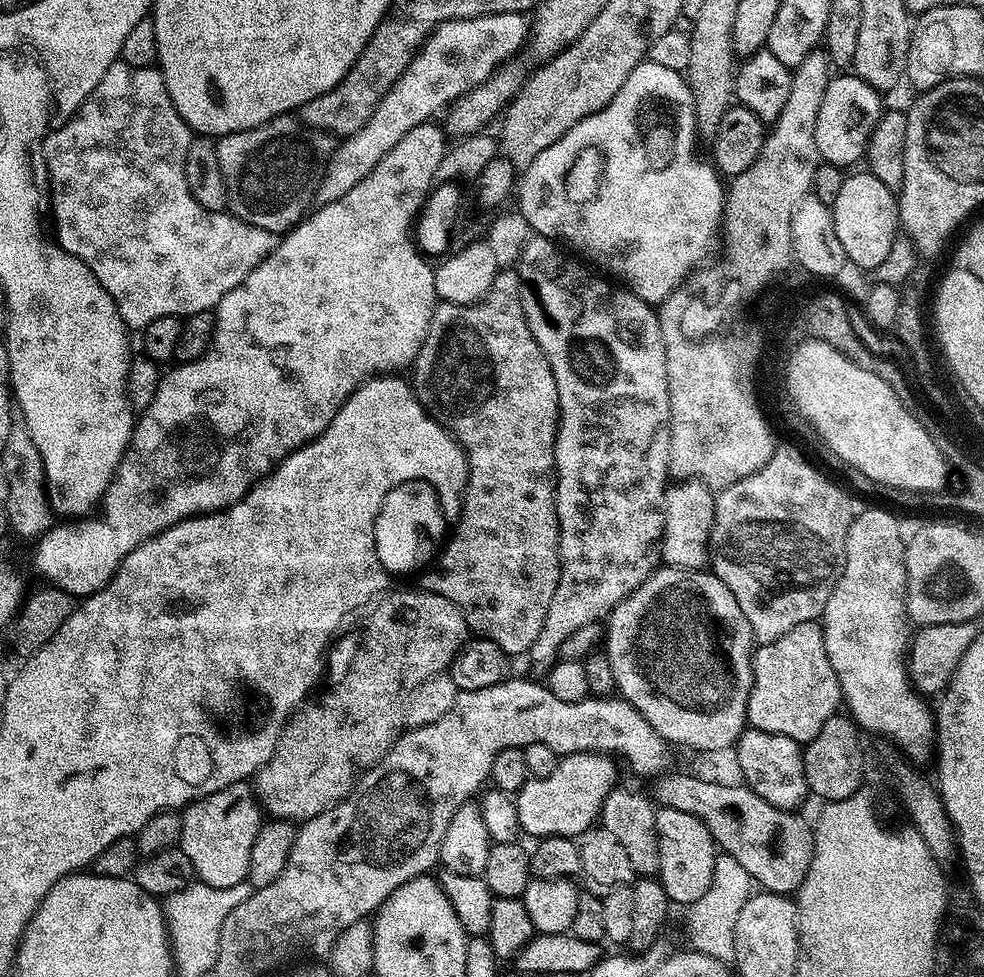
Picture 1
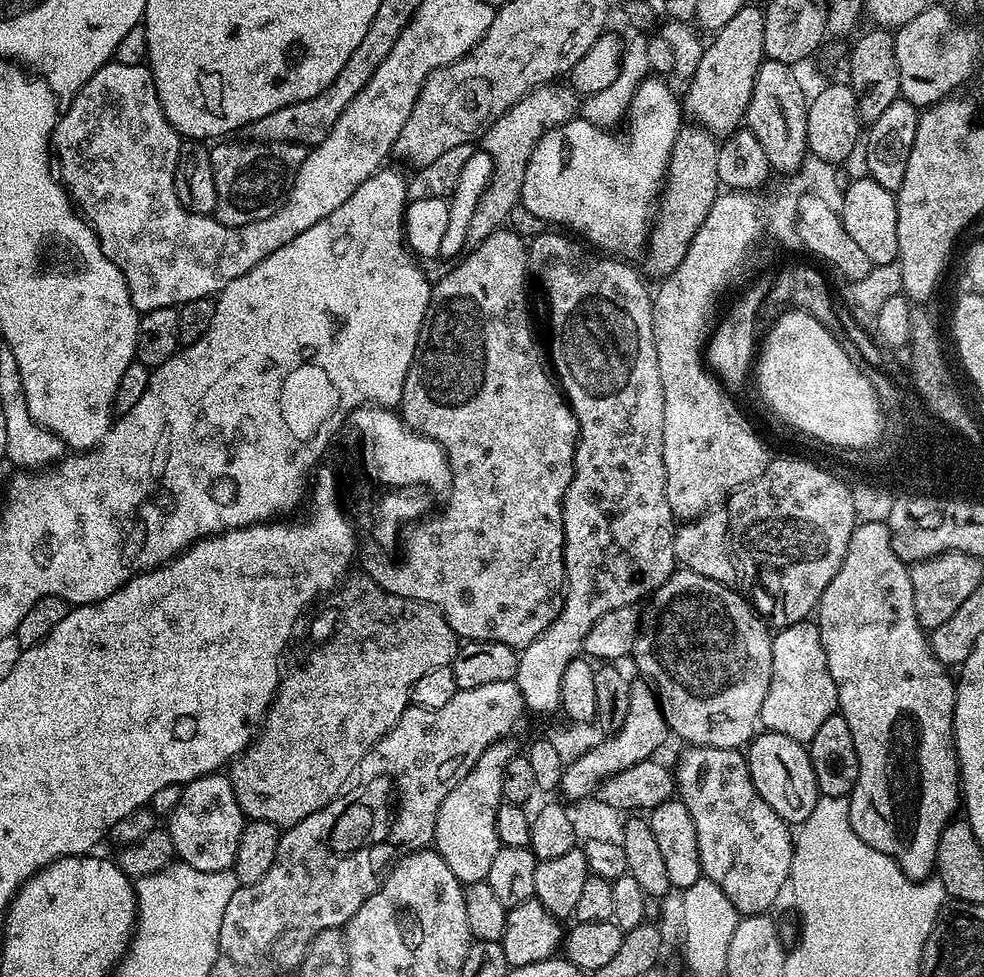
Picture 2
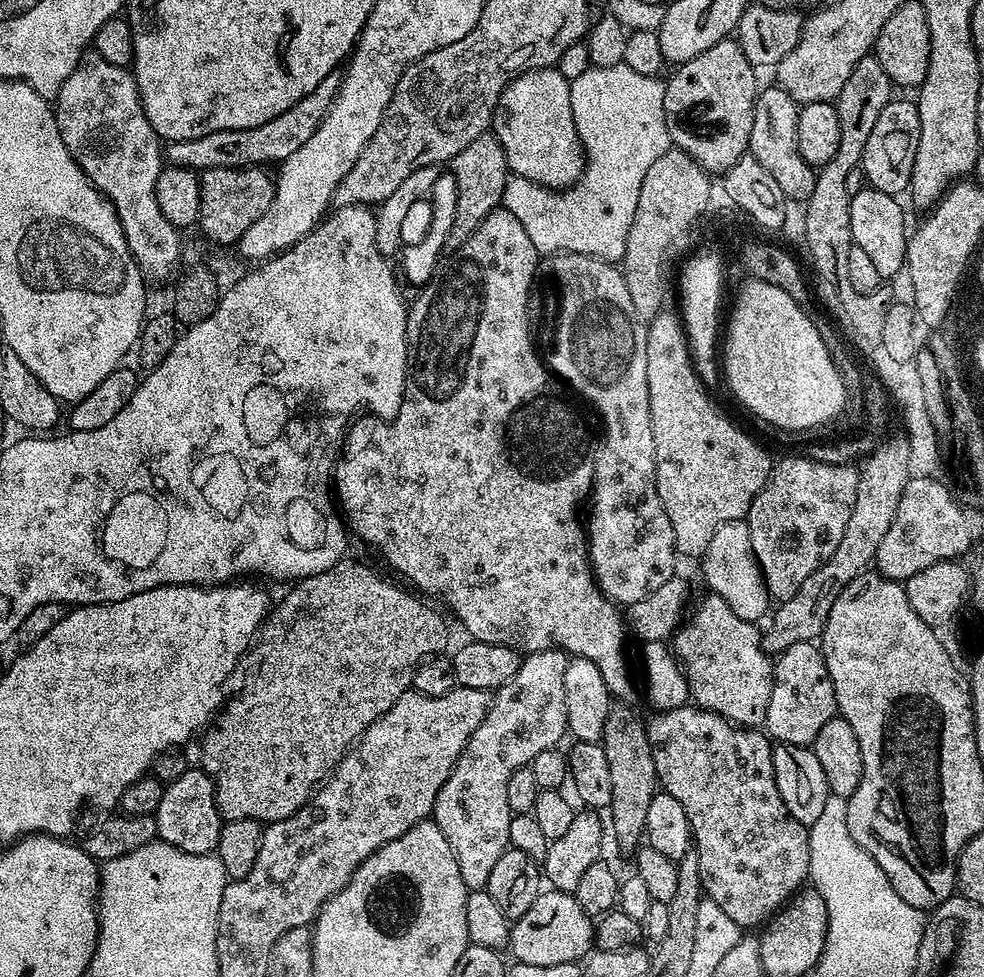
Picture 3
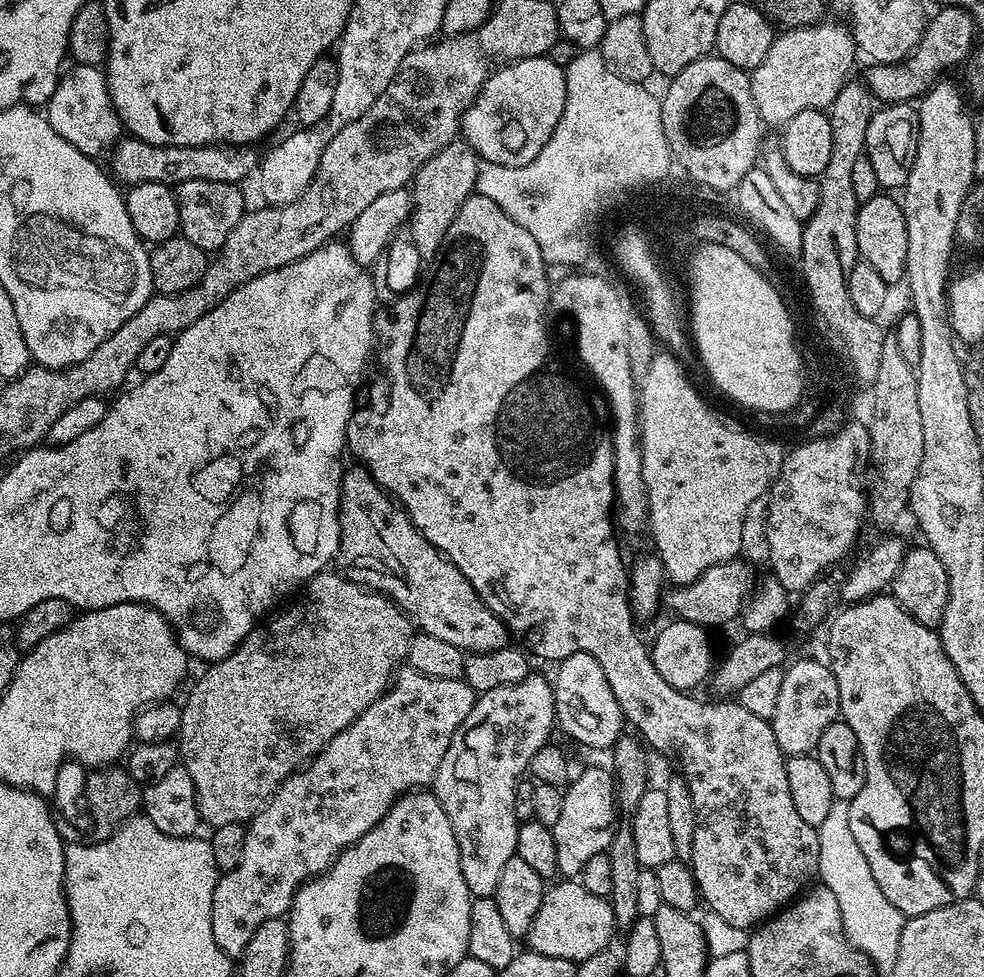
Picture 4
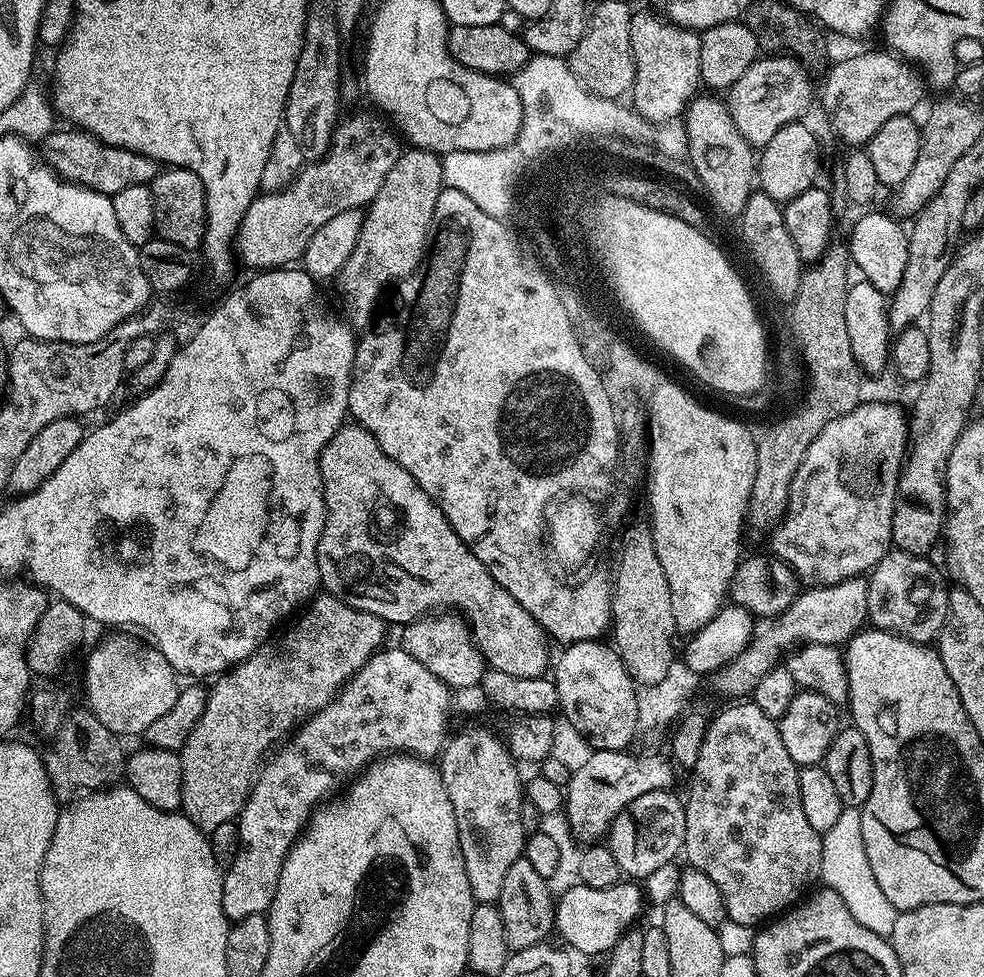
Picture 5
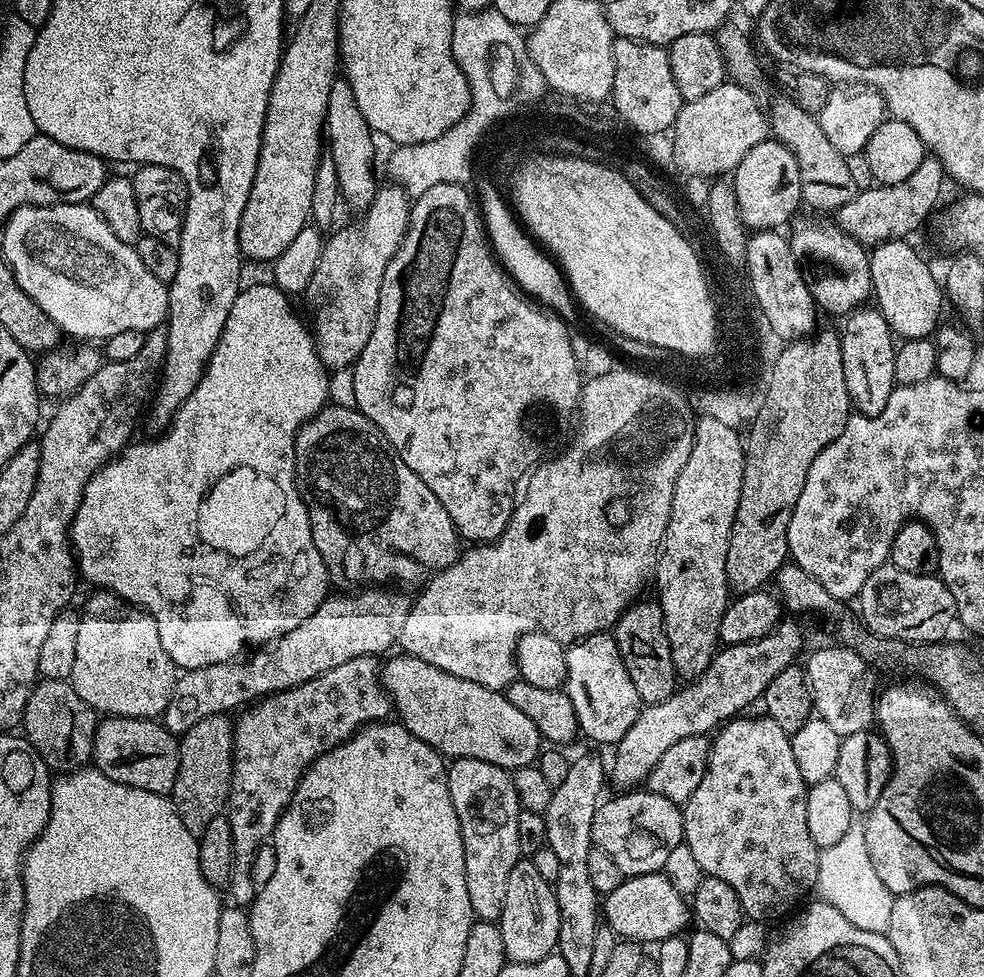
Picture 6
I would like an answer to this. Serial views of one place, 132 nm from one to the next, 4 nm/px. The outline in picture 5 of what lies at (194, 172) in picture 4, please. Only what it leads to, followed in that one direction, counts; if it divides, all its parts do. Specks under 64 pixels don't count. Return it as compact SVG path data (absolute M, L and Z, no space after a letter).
M54 130L42 141L43 163L61 180L67 180L70 184L81 184L84 188L101 192L104 196L113 196L118 194L118 190L126 190L126 186L148 184L156 177L158 164L151 157L118 146L101 144L96 137L89 136L83 130L71 131Z

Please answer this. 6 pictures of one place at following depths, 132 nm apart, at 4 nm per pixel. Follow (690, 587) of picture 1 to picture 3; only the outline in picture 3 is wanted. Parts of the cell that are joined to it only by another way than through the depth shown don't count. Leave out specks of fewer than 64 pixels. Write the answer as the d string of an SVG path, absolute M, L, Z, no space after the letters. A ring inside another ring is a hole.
M708 596L700 604L700 609L689 615L686 622L681 623L670 640L670 647L688 679L688 694L695 707L705 708L708 712L717 712L732 724L742 728L759 729L766 718L766 706L770 706L770 690L772 689L772 670L774 667L770 656L761 644L761 633L755 632L752 626L736 626L741 623L738 614L729 601L720 596ZM689 619L689 620L688 620ZM723 624L733 624L740 628L723 628ZM704 628L712 628L704 636Z

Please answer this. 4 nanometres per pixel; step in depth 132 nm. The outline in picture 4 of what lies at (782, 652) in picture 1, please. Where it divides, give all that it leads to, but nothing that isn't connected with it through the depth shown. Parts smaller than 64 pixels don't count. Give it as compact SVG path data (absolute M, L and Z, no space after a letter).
M823 659L796 660L784 668L782 690L778 694L778 707L771 718L774 738L778 738L778 746L785 757L806 756L815 753L818 738L840 716L840 699L838 698L838 682L831 668Z

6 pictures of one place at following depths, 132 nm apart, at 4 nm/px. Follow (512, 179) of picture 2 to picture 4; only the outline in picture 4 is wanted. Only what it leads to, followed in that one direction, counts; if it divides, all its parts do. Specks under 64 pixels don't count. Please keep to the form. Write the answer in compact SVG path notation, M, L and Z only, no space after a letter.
M457 138L451 140L442 150L438 150L438 154L426 161L412 177L410 195L413 209L410 213L410 236L422 257L435 257L441 251L439 248L445 243L448 228L458 214L462 202L466 202L466 198L476 192L476 179L481 163L480 157L468 145L467 140Z

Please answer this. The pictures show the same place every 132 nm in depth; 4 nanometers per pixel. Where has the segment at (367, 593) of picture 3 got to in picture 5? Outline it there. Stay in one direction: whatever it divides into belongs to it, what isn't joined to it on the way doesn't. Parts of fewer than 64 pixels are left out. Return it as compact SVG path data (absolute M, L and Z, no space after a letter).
M327 594L317 595L315 599L303 609L303 612L304 617L302 617L289 632L281 631L275 638L265 640L264 643L256 647L256 651L253 652L251 656L247 656L244 660L241 660L239 664L235 664L233 668L229 668L227 672L215 677L214 683L216 683L216 685L214 685L213 688L209 687L207 689L208 701L202 710L202 716L198 718L198 726L194 726L194 730L190 730L190 738L186 738L183 748L181 748L178 753L180 761L182 762L182 802L180 803L180 808L184 815L190 818L190 822L194 822L194 826L198 826L206 834L211 834L218 826L233 823L233 821L239 817L245 802L248 801L248 795L252 793L252 781L256 779L265 757L267 757L281 741L291 736L309 716L314 715L315 712L327 706L327 704L340 693L341 688L352 679L353 674L358 670L362 670L362 666L365 662L385 643L384 631L386 631L386 625L383 620L379 620L374 614L363 612L354 606L350 606L346 602L342 602L336 596Z

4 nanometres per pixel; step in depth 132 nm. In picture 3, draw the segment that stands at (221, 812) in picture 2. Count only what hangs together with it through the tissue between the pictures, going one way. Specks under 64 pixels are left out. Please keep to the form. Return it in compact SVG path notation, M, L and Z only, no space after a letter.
M188 766L185 772L173 781L164 784L162 802L158 802L156 811L156 835L165 844L174 846L178 850L186 850L186 854L215 853L222 827L222 817L216 805L216 787L214 782L200 766Z

